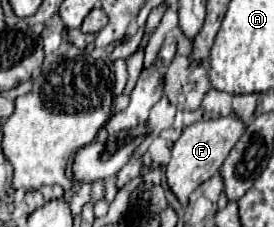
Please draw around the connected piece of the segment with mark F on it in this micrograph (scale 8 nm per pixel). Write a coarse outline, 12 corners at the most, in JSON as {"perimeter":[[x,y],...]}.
{"perimeter":[[235,116],[195,122],[165,172],[181,206],[243,134]]}

